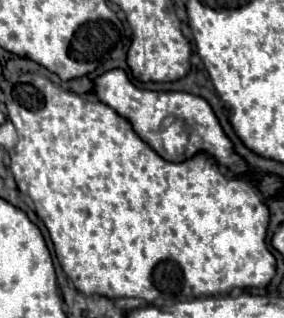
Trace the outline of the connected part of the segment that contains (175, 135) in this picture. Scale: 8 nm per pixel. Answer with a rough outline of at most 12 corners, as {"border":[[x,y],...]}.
{"border":[[112,69],[94,79],[102,103],[174,163],[208,151],[236,175],[208,101],[148,91]]}

